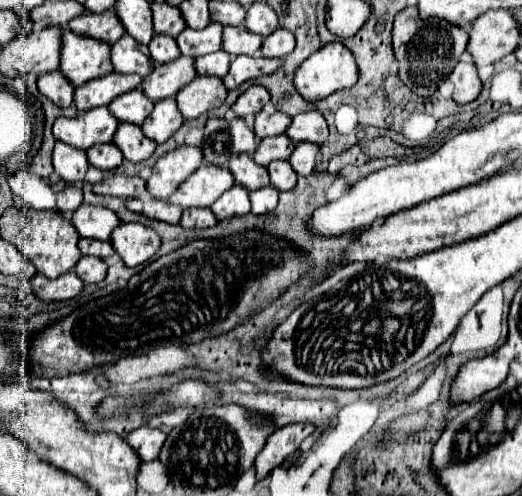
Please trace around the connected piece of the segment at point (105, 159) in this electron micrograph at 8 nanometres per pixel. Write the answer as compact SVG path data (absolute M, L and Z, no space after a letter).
M102 143L102 145L92 145L88 151L88 161L90 165L98 169L114 169L122 163L122 151L114 143Z

